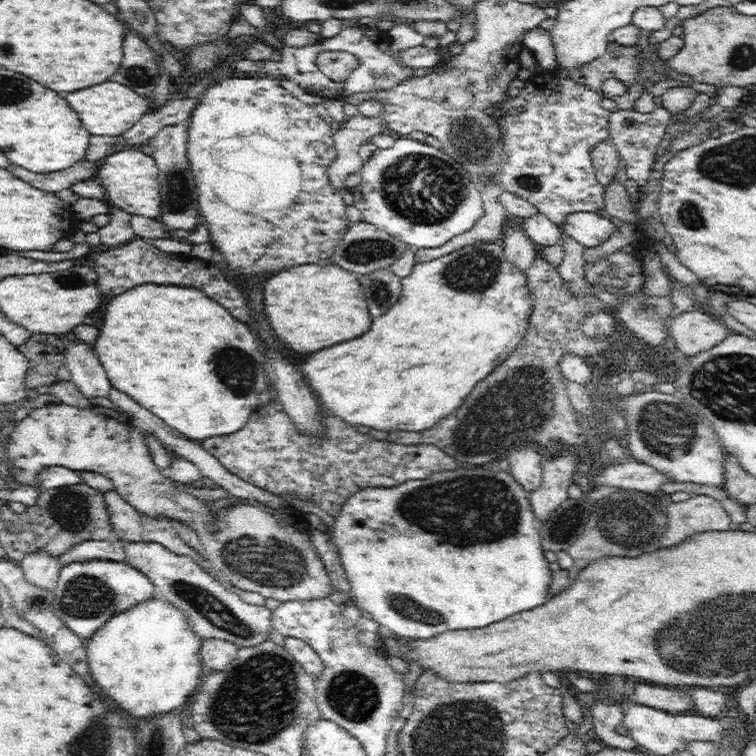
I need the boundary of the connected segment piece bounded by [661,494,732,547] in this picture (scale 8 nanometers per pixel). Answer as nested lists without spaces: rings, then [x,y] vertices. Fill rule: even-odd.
[[[692,495],[682,502],[672,502],[668,508],[668,534],[662,536],[662,547],[674,546],[676,542],[684,540],[698,534],[698,532],[706,532],[708,530],[728,530],[730,528],[731,519],[729,515],[720,505],[720,501],[708,495]]]

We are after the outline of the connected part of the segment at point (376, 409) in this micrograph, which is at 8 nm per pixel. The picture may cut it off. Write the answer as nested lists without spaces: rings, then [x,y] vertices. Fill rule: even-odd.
[[[494,240],[466,245],[449,252],[446,256],[423,263],[416,263],[412,272],[407,277],[401,278],[401,295],[399,296],[398,304],[392,306],[384,316],[376,318],[372,322],[372,330],[370,332],[366,332],[360,338],[346,340],[342,344],[336,344],[332,348],[326,348],[322,352],[312,354],[304,364],[304,374],[312,382],[316,394],[320,396],[320,402],[330,412],[334,412],[336,416],[344,418],[346,422],[350,422],[350,424],[366,424],[366,426],[378,428],[378,430],[414,430],[414,432],[420,432],[420,430],[432,428],[444,416],[452,414],[462,404],[462,400],[472,392],[472,388],[482,378],[489,376],[494,368],[502,364],[518,348],[518,344],[522,342],[526,332],[528,332],[532,304],[534,304],[534,295],[532,295],[532,291],[528,287],[526,275],[508,261],[502,244]]]

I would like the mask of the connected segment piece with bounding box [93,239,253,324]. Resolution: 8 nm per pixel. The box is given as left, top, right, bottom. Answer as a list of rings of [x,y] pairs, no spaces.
[[[136,239],[109,248],[96,256],[94,260],[94,271],[98,273],[98,287],[102,291],[102,296],[112,299],[135,286],[154,284],[177,284],[178,286],[192,286],[198,290],[204,290],[206,296],[222,304],[236,320],[244,324],[252,324],[253,316],[250,303],[246,300],[244,292],[230,282],[223,265],[214,263],[212,260],[206,261],[189,254],[169,254],[158,249],[143,239]]]

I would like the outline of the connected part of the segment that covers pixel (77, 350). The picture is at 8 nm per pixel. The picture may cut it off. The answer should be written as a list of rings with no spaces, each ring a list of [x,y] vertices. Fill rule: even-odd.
[[[70,337],[65,348],[65,366],[79,392],[88,399],[110,396],[113,387],[94,350],[94,344]]]

